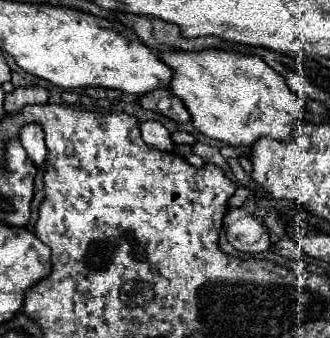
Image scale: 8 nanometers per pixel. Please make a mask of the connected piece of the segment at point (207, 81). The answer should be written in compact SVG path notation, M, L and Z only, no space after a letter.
M203 50L203 52L177 52L177 54L163 52L159 56L165 64L173 68L175 76L171 80L171 90L187 104L191 120L201 134L221 140L229 146L253 146L263 136L283 142L295 138L295 124L303 114L305 100L299 94L295 94L287 86L285 78L277 74L273 68L269 68L259 56L237 54L229 50Z

